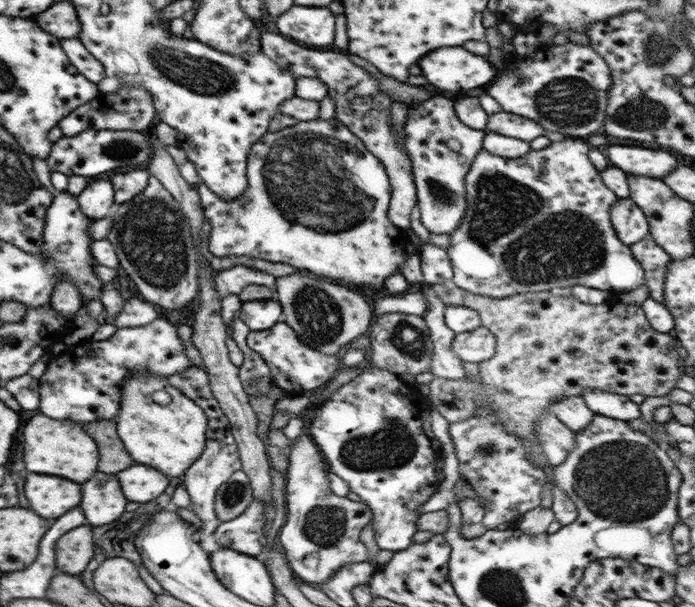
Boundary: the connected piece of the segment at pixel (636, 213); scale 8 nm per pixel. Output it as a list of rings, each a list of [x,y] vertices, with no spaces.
[[[619,198],[610,209],[610,222],[616,229],[618,238],[630,246],[649,236],[649,223],[646,215],[633,200]]]

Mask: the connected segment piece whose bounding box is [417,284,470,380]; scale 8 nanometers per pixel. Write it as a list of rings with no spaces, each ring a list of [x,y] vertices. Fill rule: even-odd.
[[[421,285],[417,288],[429,302],[427,313],[422,316],[430,331],[434,350],[430,372],[446,380],[465,380],[470,375],[462,365],[463,360],[453,351],[455,332],[445,323],[446,305],[436,297],[432,286]]]

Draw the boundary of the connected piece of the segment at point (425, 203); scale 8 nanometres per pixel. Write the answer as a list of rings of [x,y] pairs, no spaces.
[[[442,96],[430,98],[411,109],[405,123],[404,152],[412,160],[411,173],[417,190],[417,207],[421,224],[434,234],[452,234],[462,223],[466,213],[466,174],[472,167],[472,161],[482,151],[485,130],[476,130],[466,126],[455,113],[454,102]]]

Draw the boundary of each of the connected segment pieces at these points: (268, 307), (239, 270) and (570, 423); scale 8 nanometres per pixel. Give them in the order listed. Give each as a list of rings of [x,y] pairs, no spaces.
[[[272,298],[243,302],[237,318],[242,319],[251,331],[258,331],[274,326],[283,319],[282,315],[281,304]]]
[[[237,265],[228,270],[216,272],[214,289],[223,299],[226,295],[239,295],[242,289],[250,285],[264,286],[276,291],[276,278],[260,270],[244,265]]]
[[[572,395],[552,401],[548,409],[574,434],[582,432],[592,422],[594,414],[586,406],[585,400],[580,395]]]

